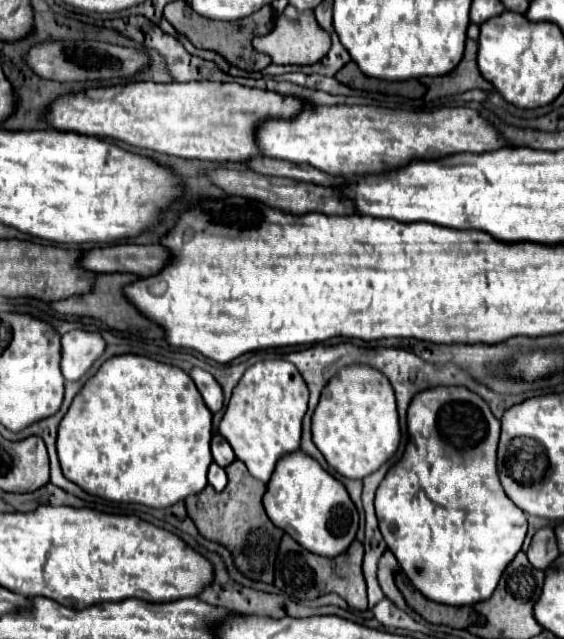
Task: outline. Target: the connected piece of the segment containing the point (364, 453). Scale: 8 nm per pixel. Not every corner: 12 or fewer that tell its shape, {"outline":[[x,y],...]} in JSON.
{"outline":[[340,371],[312,415],[312,439],[348,479],[400,447],[388,379]]}

